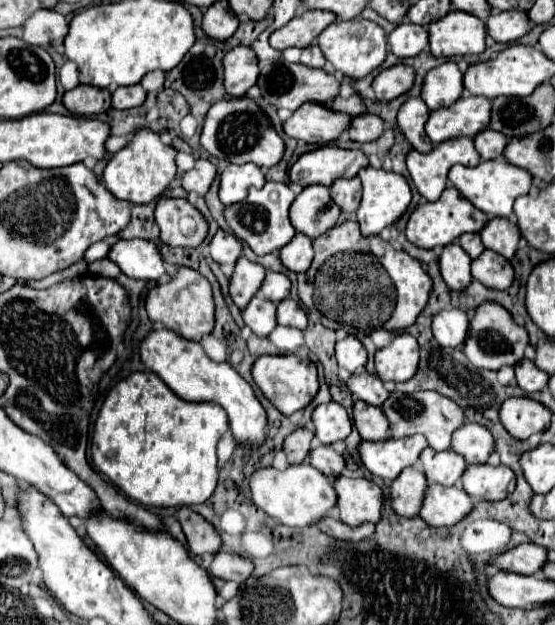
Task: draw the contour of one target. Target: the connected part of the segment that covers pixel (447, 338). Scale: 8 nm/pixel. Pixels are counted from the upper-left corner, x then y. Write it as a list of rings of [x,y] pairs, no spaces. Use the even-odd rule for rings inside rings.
[[[458,308],[438,312],[432,322],[434,338],[438,340],[440,346],[448,346],[448,348],[462,346],[468,336],[468,328],[470,328],[468,314]]]

